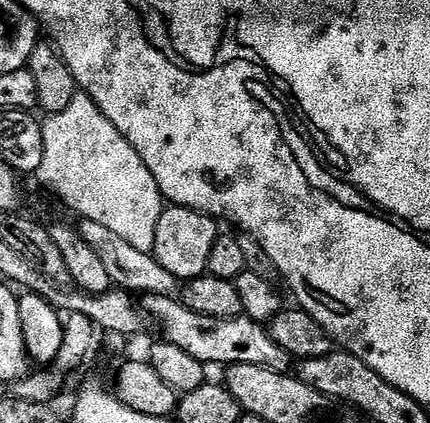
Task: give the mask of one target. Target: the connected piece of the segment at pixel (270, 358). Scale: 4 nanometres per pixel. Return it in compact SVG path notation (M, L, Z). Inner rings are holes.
M151 295L147 296L148 307L147 312L160 319L164 325L163 338L169 343L174 343L186 349L188 353L199 359L205 365L211 363L224 363L223 365L231 365L234 363L250 363L252 365L262 365L269 367L272 371L287 372L291 363L294 363L294 356L284 349L282 345L278 345L278 341L272 336L271 330L261 320L251 319L249 315L235 315L233 319L230 317L218 317L217 315L199 315L198 312L192 311L189 307L185 307L179 298L169 297L168 295Z

